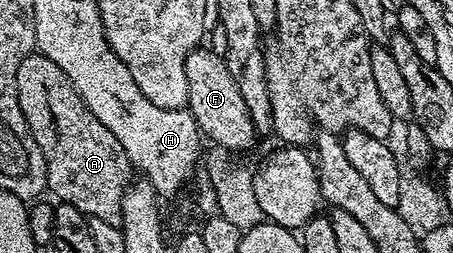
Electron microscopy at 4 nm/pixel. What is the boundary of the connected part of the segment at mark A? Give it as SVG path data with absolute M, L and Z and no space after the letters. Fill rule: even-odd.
M33 52L25 56L18 64L16 83L22 116L26 116L26 124L46 160L48 190L88 217L119 223L122 200L128 183L133 181L134 167L126 156L126 148L118 144L118 136L90 112L66 72L44 54Z

